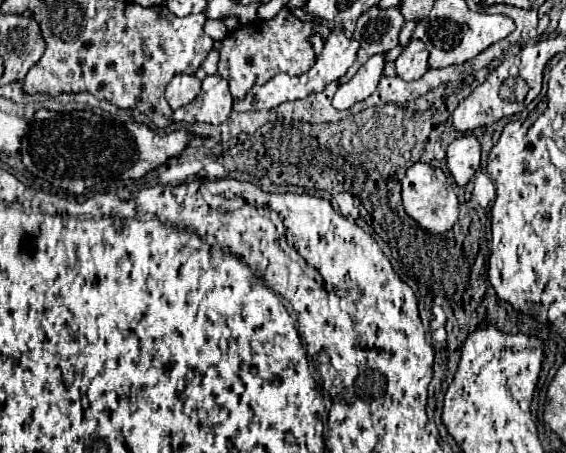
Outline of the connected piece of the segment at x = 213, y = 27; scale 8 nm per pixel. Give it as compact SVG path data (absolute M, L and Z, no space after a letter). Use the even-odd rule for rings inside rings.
M207 19L204 24L204 32L207 32L213 40L223 40L227 36L227 28L221 20Z

